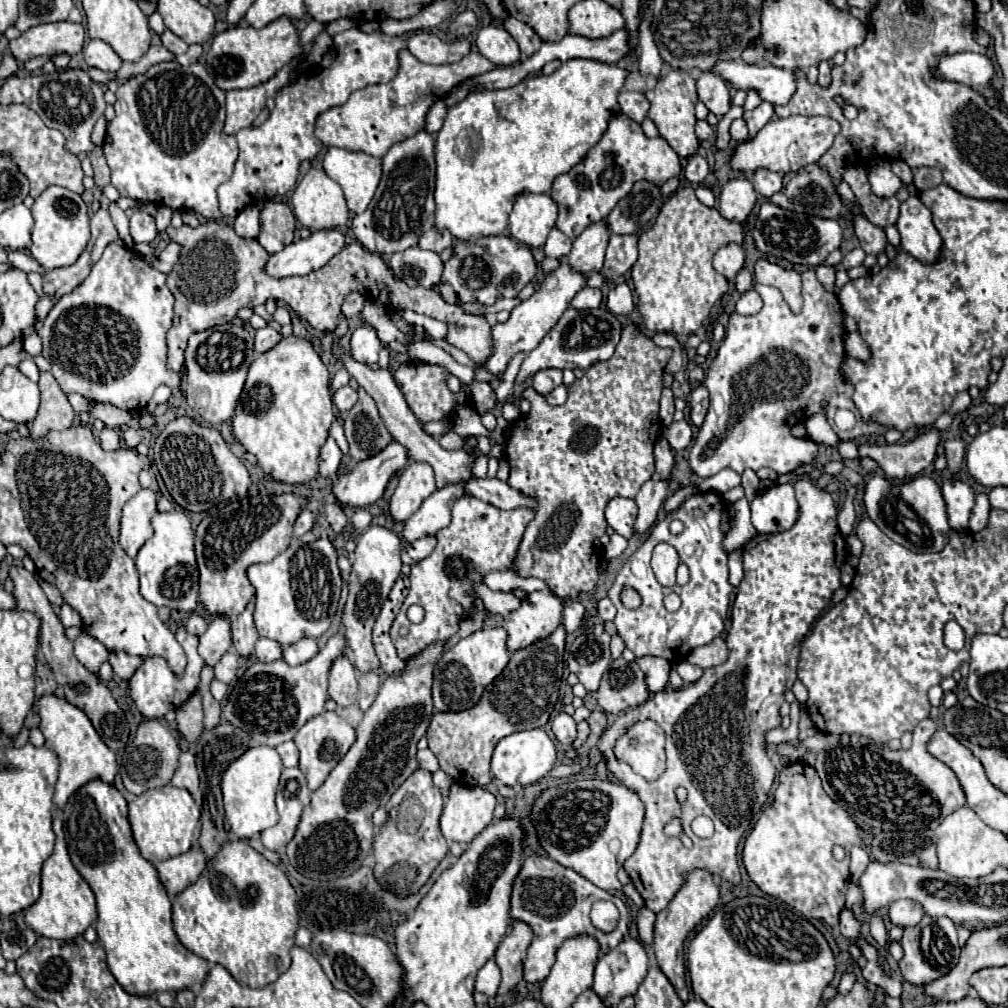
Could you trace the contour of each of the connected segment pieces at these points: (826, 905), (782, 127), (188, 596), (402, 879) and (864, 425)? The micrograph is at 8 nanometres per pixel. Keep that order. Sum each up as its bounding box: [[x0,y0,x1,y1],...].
[[742,763,866,925],[730,117,840,173],[136,511,198,611],[374,771,448,897],[690,269,888,477]]

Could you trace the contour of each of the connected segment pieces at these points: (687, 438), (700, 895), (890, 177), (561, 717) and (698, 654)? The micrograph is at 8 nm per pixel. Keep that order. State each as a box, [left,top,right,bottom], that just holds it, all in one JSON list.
[[666,419,692,449],[654,869,720,1001],[868,161,902,197],[552,711,576,747],[686,637,728,669]]

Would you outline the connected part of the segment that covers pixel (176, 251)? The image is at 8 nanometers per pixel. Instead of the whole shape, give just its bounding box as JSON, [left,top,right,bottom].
[148,241,180,273]

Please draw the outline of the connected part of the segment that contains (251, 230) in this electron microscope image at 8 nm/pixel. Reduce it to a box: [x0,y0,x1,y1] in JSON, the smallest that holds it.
[234,205,260,238]

